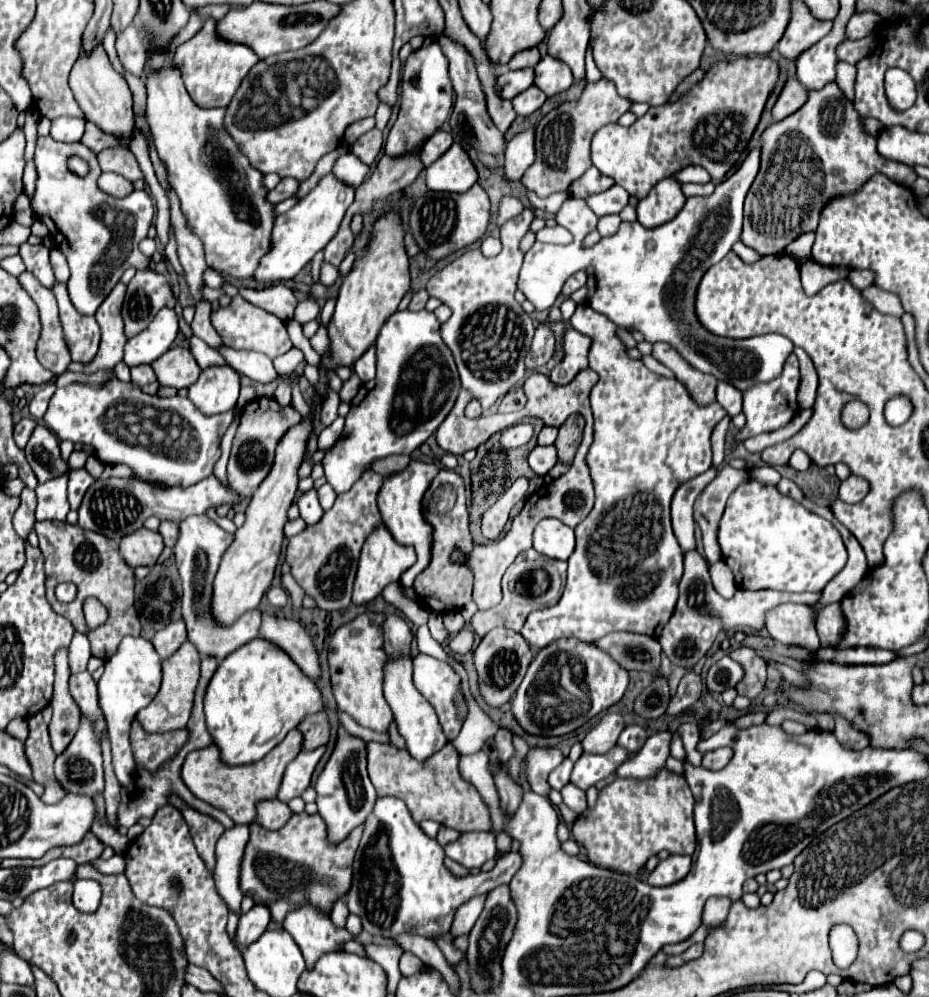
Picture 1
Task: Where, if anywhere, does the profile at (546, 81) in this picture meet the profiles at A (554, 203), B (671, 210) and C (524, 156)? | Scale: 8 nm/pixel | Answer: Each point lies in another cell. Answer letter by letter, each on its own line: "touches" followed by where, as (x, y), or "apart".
A: apart
B: apart
C: apart

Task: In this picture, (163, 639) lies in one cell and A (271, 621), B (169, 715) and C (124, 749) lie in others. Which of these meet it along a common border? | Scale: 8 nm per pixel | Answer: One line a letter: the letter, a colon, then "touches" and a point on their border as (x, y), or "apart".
A: apart
B: touches (175, 651)
C: touches (155, 650)

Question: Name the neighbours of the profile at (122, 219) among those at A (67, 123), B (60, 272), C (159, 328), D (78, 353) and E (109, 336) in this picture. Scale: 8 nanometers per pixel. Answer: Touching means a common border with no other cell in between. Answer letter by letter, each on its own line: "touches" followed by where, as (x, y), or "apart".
A: touches (62, 141)
B: touches (66, 260)
C: apart
D: touches (74, 305)
E: touches (106, 297)

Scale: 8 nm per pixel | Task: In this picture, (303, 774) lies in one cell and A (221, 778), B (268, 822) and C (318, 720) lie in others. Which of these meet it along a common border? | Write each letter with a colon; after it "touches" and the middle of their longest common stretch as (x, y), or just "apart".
A: touches (283, 774)
B: touches (281, 800)
C: touches (313, 749)

